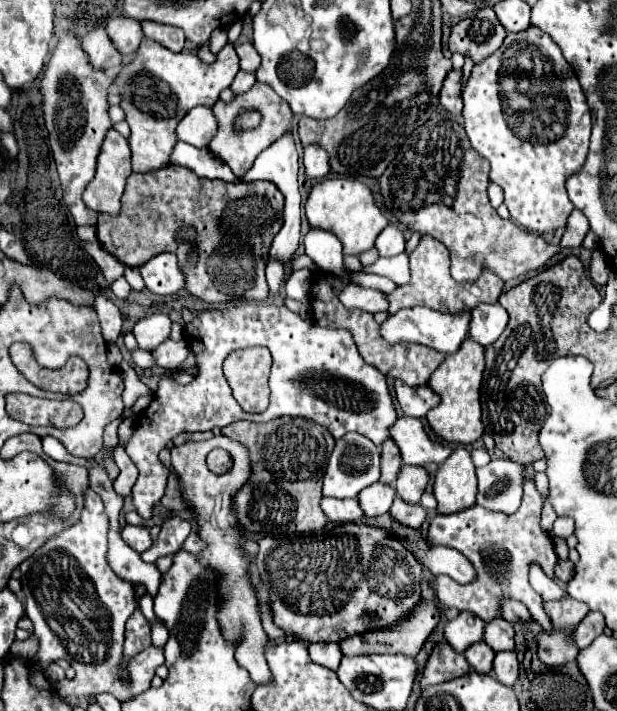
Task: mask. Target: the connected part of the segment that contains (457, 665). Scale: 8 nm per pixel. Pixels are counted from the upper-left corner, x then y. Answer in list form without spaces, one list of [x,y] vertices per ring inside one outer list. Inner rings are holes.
[[[438,643],[424,667],[422,687],[450,681],[454,677],[462,677],[468,671],[470,671],[470,663],[462,653],[456,653],[454,649],[450,649],[448,643]]]

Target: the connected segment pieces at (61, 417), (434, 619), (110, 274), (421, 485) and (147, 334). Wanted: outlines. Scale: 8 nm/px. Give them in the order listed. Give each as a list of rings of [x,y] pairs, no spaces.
[[[24,393],[6,395],[6,411],[10,417],[28,425],[48,427],[74,427],[84,414],[78,403],[66,401],[44,401]]]
[[[424,577],[422,579],[422,599],[418,603],[418,609],[414,609],[414,613],[410,613],[410,617],[406,617],[406,621],[402,625],[394,625],[394,629],[378,629],[374,633],[358,633],[354,637],[346,637],[340,645],[342,645],[342,653],[344,655],[370,655],[370,653],[406,653],[406,655],[418,655],[418,651],[422,649],[424,641],[428,639],[428,635],[432,633],[432,629],[438,625],[440,621],[440,607],[438,607],[438,599],[436,593],[430,585],[430,581]]]
[[[86,243],[84,249],[86,249],[88,255],[96,261],[96,265],[100,267],[100,271],[102,271],[102,275],[104,275],[104,279],[106,279],[108,283],[114,283],[118,277],[124,275],[124,269],[126,269],[126,267],[124,267],[122,263],[118,263],[116,257],[112,257],[110,253],[106,253],[106,251],[100,247],[100,243]]]
[[[404,465],[394,487],[406,503],[420,503],[420,497],[428,485],[428,479],[430,479],[430,475],[424,467]]]
[[[152,313],[152,315],[144,317],[144,319],[140,319],[140,321],[134,325],[132,333],[134,333],[136,343],[138,343],[140,349],[152,351],[152,349],[156,349],[162,341],[168,339],[170,327],[172,327],[172,321],[170,321],[170,317],[168,317],[166,313]]]

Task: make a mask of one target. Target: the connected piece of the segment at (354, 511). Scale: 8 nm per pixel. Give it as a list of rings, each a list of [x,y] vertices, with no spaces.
[[[322,499],[322,511],[334,523],[358,523],[362,521],[364,513],[358,505],[358,499]]]

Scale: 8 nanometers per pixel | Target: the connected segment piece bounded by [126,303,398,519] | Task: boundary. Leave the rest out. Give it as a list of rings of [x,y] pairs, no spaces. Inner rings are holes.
[[[240,303],[214,311],[186,313],[184,335],[196,357],[198,375],[188,385],[177,384],[167,378],[167,374],[162,375],[154,403],[136,417],[134,435],[126,443],[126,453],[140,471],[132,497],[142,519],[150,519],[152,505],[162,499],[170,475],[170,469],[160,463],[158,453],[180,433],[222,429],[240,419],[262,423],[290,415],[324,425],[334,439],[356,431],[376,445],[382,445],[390,435],[390,425],[398,419],[386,377],[360,357],[352,335],[344,329],[328,329],[316,321],[306,321],[288,307],[274,303]],[[256,345],[268,347],[273,359],[268,381],[270,404],[262,415],[244,413],[240,409],[222,373],[222,361],[232,349]],[[320,383],[328,383],[328,389],[320,389]]]

